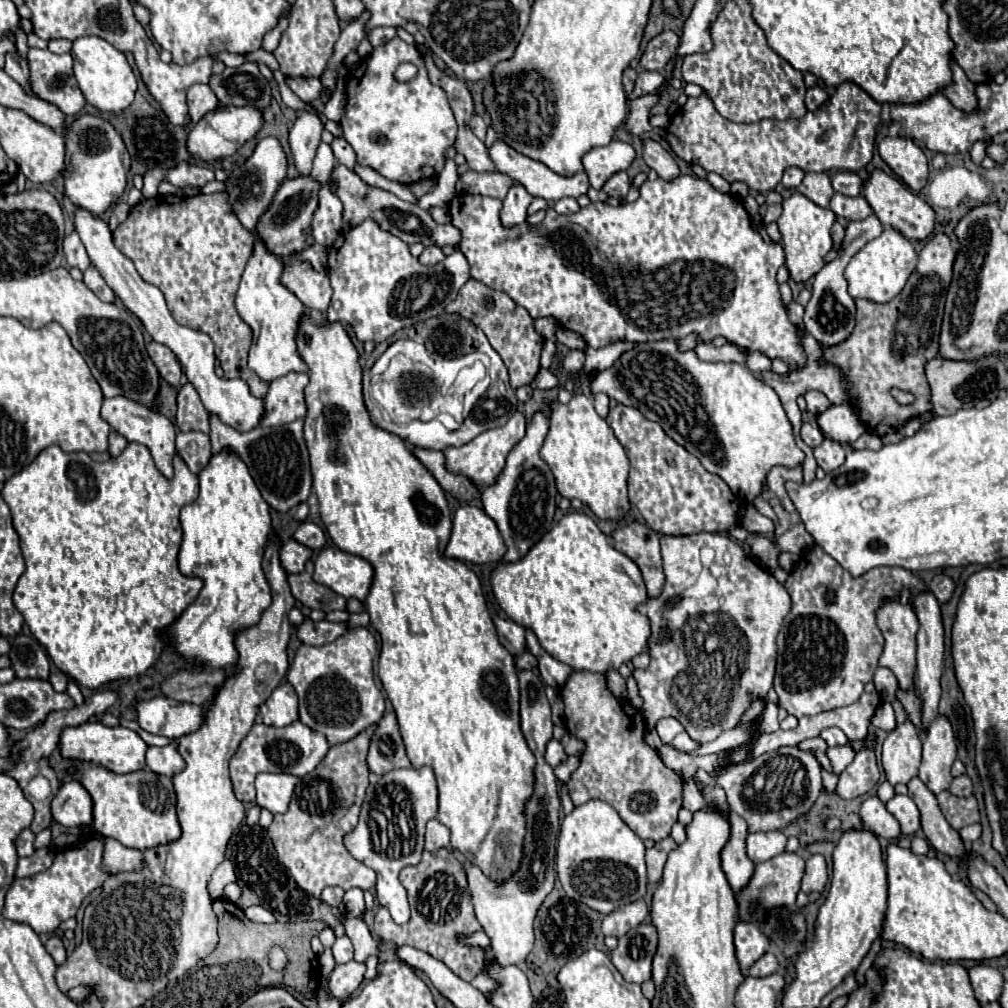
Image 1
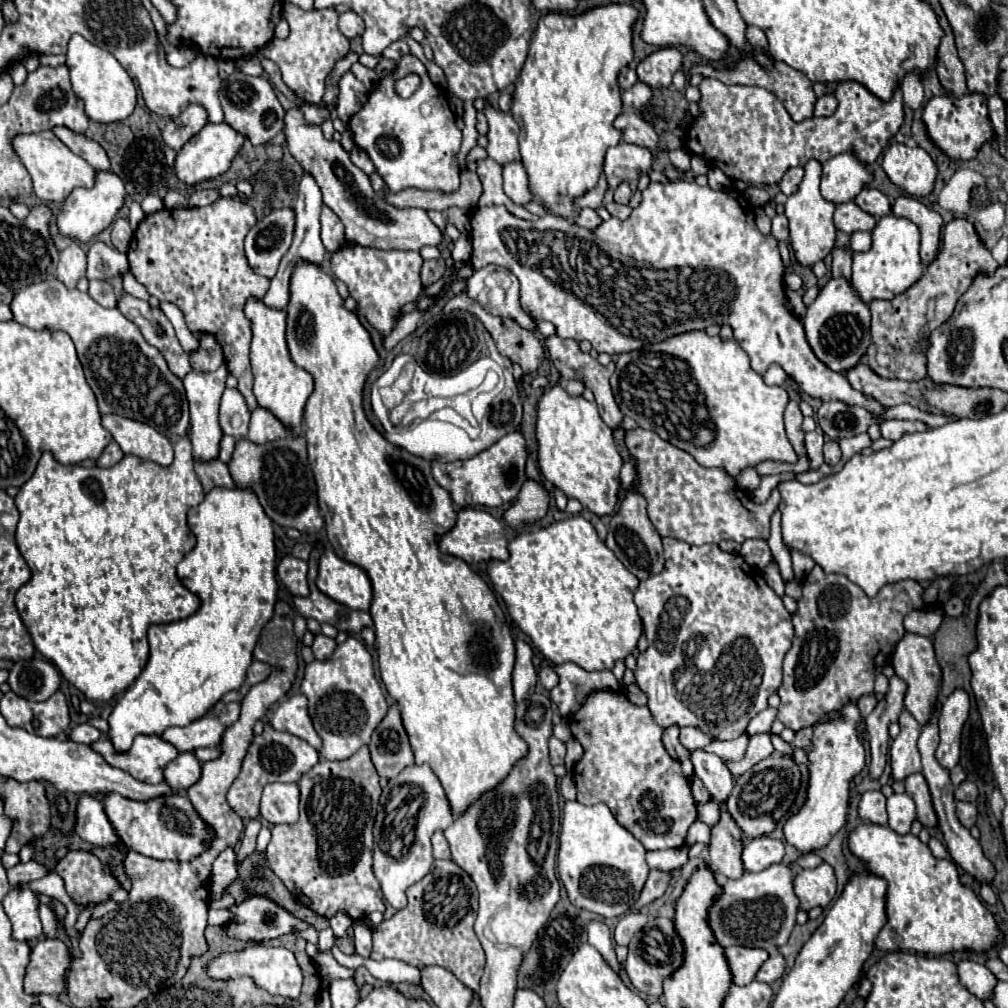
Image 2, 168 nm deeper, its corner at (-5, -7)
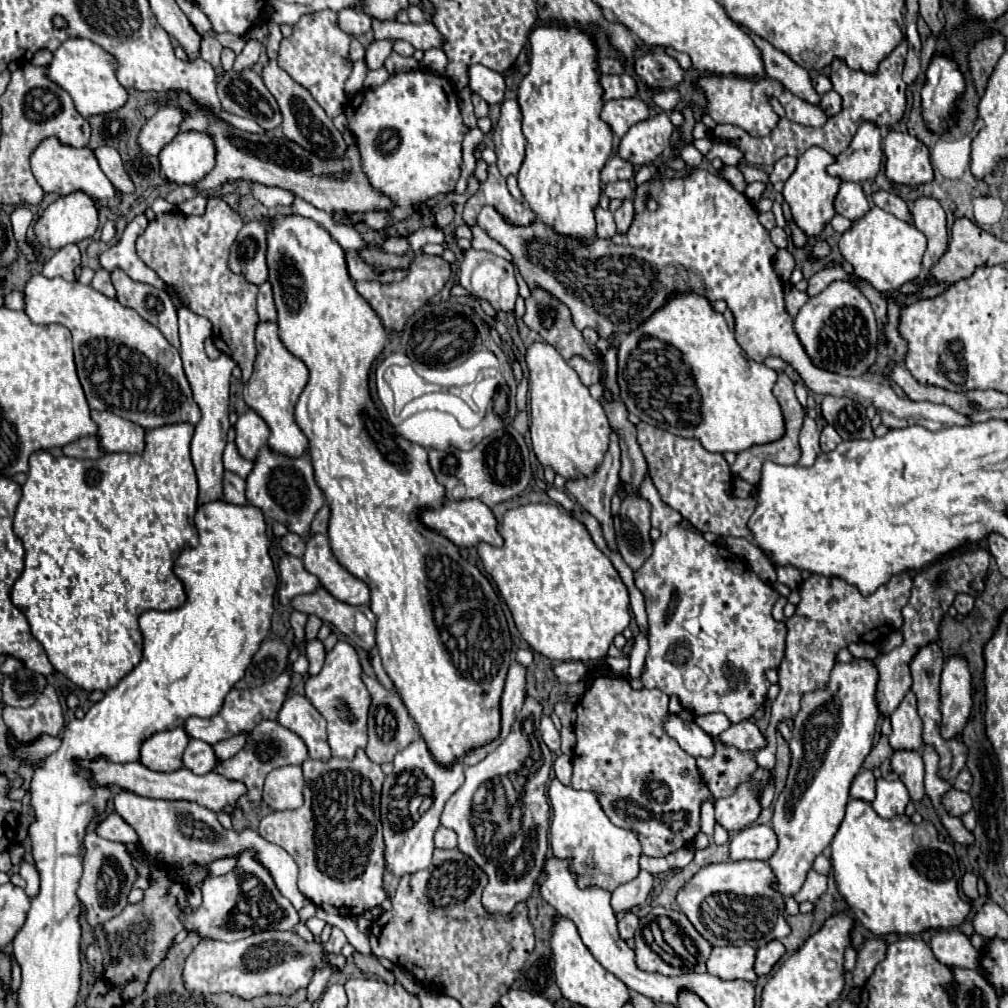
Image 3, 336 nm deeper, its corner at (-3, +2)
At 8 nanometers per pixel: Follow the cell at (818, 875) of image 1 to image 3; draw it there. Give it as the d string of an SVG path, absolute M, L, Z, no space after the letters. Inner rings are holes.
M811 869L811 871L807 873L807 879L805 879L803 887L801 887L793 897L795 897L797 903L803 903L803 901L815 903L815 901L825 893L825 889L827 889L827 877Z

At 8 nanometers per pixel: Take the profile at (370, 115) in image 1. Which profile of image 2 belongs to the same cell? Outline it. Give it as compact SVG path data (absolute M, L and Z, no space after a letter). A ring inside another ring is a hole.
M407 54L399 60L397 72L383 78L373 92L369 94L365 106L351 118L349 130L353 134L353 140L359 148L363 148L379 176L385 180L391 194L401 192L405 188L421 188L421 190L439 190L439 192L455 192L459 188L459 164L457 164L457 152L461 148L461 130L455 124L455 114L449 108L449 100L443 88L431 82L425 66L419 58L413 54ZM407 74L417 74L421 78L419 90L411 98L401 98L395 92L395 82L399 78L405 78Z

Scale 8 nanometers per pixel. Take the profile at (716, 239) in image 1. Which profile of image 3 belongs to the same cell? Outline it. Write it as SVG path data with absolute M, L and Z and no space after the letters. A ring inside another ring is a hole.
M693 169L683 177L667 181L655 177L637 187L633 204L634 218L625 234L616 233L612 239L597 237L589 245L577 241L577 237L553 233L543 221L533 221L525 227L509 225L491 205L481 209L477 225L513 255L513 263L531 289L537 285L569 307L571 321L579 331L591 327L603 339L609 339L613 333L631 333L641 321L647 321L661 309L671 295L697 293L709 303L727 303L735 317L735 337L741 341L747 357L757 363L763 363L771 355L781 357L801 375L805 387L813 393L849 397L865 407L875 407L881 423L889 429L917 423L937 431L971 423L947 405L903 399L889 383L841 377L817 369L809 361L793 329L793 319L785 311L783 283L775 275L771 261L777 247L769 239L769 231L759 223L759 215L749 199L727 181L705 169ZM647 199L655 199L661 207L649 211L645 205ZM629 245L648 249L629 249Z

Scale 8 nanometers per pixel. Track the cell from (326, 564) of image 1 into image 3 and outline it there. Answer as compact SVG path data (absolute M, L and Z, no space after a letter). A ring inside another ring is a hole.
M313 535L307 539L303 555L305 569L319 577L321 585L339 601L349 605L367 605L369 587L355 575L351 575L333 555L327 535Z

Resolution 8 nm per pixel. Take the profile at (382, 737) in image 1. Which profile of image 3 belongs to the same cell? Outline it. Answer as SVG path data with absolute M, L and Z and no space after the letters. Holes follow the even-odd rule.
M365 675L365 683L367 683L367 689L373 697L373 703L369 709L369 743L367 743L365 751L367 751L367 757L377 765L391 763L393 757L413 741L415 723L407 715L407 709L405 709L399 695L395 695L393 691L387 691L377 679L371 679L367 675Z

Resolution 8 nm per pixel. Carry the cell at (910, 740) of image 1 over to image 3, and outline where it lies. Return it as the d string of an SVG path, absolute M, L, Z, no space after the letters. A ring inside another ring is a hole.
M911 691L891 713L891 723L893 723L893 733L889 735L889 745L893 747L893 751L897 749L919 751L923 747L923 737L921 737L923 725L917 715L915 695Z

